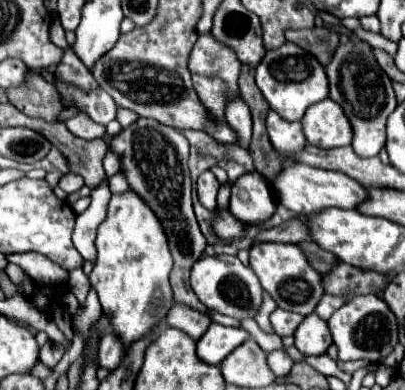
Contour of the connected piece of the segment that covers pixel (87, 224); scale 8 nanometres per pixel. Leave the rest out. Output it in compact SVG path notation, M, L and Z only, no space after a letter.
M105 183L97 193L91 193L91 205L85 213L77 215L75 231L73 231L73 245L81 253L83 259L95 261L95 235L97 227L107 217L107 205L111 199L109 185Z

